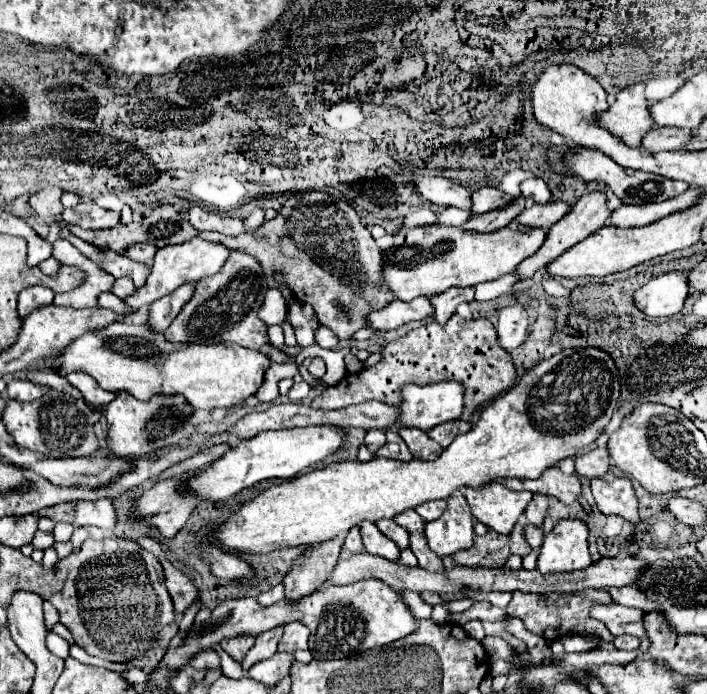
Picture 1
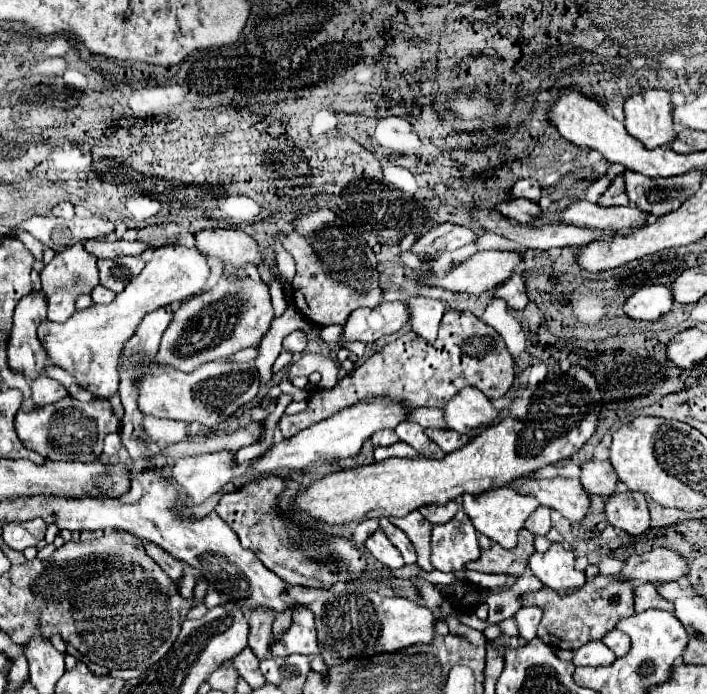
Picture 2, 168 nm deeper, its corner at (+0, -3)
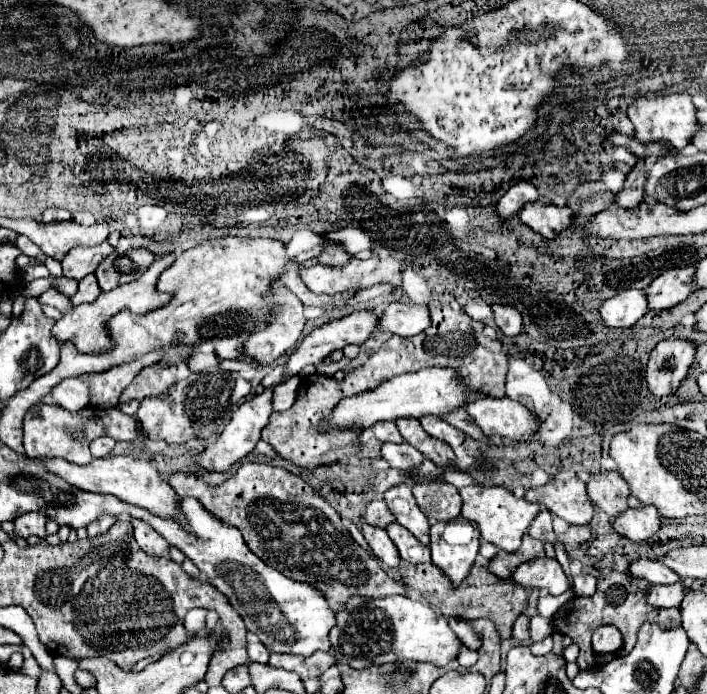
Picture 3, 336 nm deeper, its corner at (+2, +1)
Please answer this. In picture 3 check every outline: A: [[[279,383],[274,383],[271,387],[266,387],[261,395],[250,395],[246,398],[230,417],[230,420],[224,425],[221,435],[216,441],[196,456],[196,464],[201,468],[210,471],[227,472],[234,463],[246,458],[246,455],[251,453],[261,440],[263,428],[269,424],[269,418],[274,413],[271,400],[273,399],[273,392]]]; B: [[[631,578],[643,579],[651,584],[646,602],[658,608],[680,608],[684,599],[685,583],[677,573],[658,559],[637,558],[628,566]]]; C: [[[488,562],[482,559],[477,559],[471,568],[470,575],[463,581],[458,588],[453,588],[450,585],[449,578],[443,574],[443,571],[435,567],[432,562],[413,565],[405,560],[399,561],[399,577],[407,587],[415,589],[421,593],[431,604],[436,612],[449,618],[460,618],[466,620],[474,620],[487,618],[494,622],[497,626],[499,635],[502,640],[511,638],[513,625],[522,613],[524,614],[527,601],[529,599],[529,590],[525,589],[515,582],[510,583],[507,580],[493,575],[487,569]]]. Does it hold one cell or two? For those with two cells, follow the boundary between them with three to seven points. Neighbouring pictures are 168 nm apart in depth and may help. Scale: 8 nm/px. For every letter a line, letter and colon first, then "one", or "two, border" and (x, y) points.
A: one
B: two, border (681, 581), (666, 584), (651, 586)
C: one

